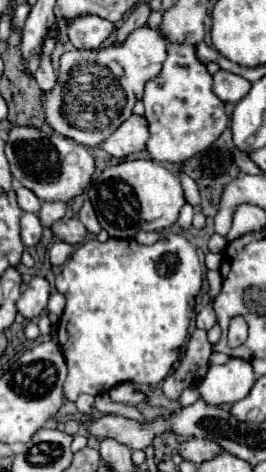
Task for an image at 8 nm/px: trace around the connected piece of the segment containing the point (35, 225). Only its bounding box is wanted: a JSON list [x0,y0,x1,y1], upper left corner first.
[21,213,41,247]

